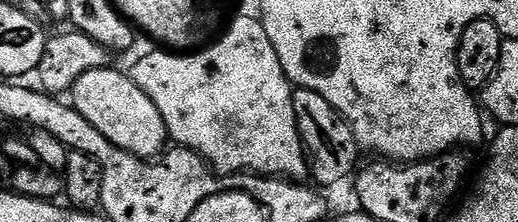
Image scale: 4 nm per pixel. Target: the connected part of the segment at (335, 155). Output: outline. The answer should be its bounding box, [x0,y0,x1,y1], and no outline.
[294,88,360,184]

